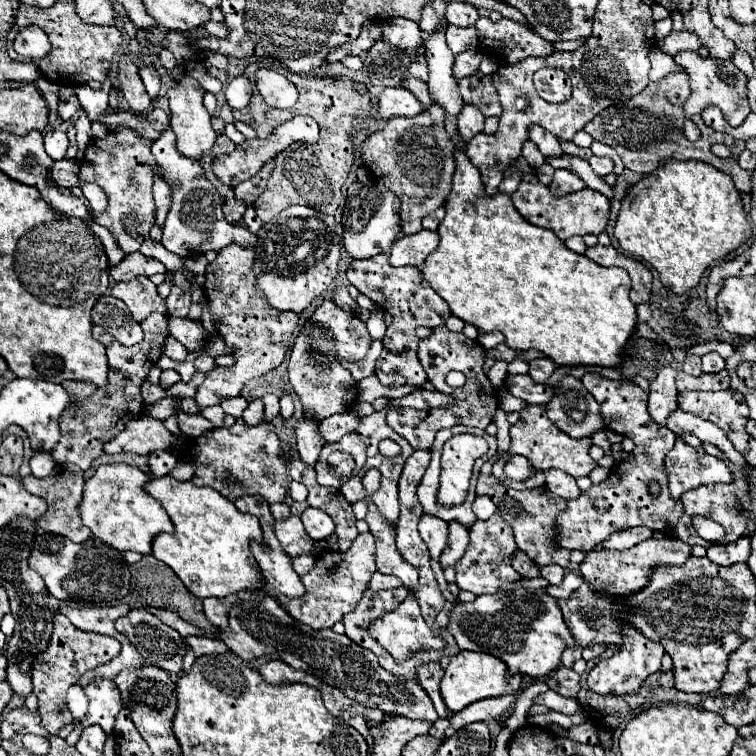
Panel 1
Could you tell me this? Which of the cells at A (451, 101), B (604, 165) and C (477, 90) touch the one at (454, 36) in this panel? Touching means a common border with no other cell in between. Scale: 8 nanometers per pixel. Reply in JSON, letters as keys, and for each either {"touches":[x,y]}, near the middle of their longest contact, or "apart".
{"A":{"touches":[447,42]},"B":"apart","C":"apart"}

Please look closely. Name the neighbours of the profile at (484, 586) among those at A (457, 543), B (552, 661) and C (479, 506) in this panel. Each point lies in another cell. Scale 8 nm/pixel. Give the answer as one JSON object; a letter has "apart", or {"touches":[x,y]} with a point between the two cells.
{"A":{"touches":[466,547]},"B":{"touches":[487,594]},"C":{"touches":[487,518]}}

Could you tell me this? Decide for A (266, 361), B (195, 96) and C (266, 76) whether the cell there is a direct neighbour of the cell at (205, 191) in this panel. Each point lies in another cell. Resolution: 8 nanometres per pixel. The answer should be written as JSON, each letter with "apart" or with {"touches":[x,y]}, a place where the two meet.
{"A":{"touches":[236,244]},"B":{"touches":[177,148]},"C":"apart"}

